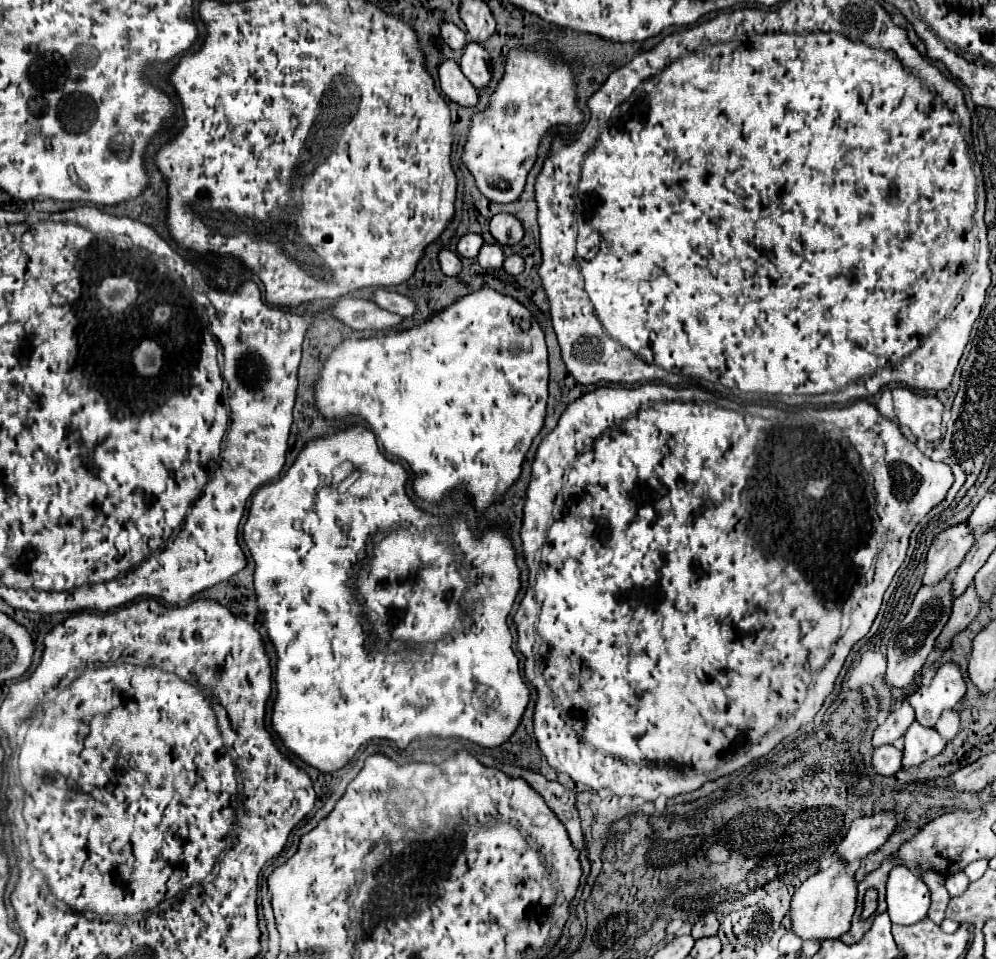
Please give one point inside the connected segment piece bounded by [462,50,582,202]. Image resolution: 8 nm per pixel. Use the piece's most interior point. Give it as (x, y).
(535, 94)

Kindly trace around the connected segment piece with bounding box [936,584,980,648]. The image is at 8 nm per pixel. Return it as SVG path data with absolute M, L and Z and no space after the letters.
M970 584L966 588L966 592L954 600L954 608L952 608L950 620L948 620L948 624L944 626L944 630L940 632L940 636L936 640L938 648L950 646L952 636L958 634L960 630L964 630L974 620L978 610L980 610L980 596L978 596L974 584Z

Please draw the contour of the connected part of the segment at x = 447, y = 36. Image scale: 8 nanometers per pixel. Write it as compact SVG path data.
M444 22L440 30L442 30L444 42L446 42L452 50L462 50L462 48L466 46L466 34L464 34L458 26L454 26L454 24L450 24L450 22Z

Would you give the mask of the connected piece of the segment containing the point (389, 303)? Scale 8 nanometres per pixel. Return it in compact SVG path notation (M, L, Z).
M378 288L372 296L372 300L388 310L388 312L394 312L394 314L400 314L400 316L412 316L416 312L416 306L410 298L398 294L398 292L390 292L390 290L384 290L384 288Z

